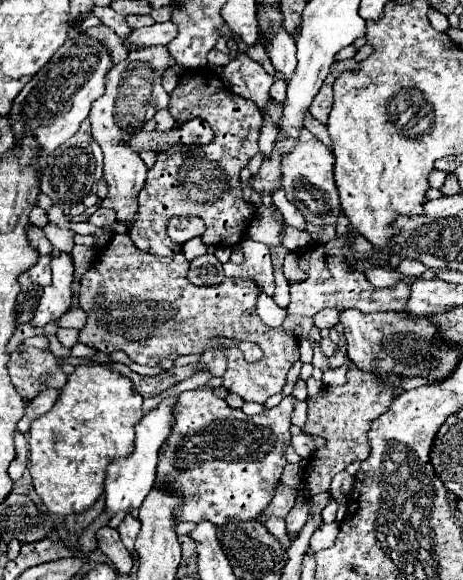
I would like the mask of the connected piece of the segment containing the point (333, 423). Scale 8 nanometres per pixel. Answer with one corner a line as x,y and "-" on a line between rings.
355,365
347,371
347,383
339,387
323,387
317,395
307,399
307,421
303,433
311,433
325,439
323,451
317,451
309,463
309,473
303,475
303,485
309,491
307,495
319,495
331,489
331,479
335,473
347,469
353,461
365,461
369,457
369,441
367,431
371,423
389,409
393,401
393,391
385,383
391,383
399,377
377,377
373,373
365,373

